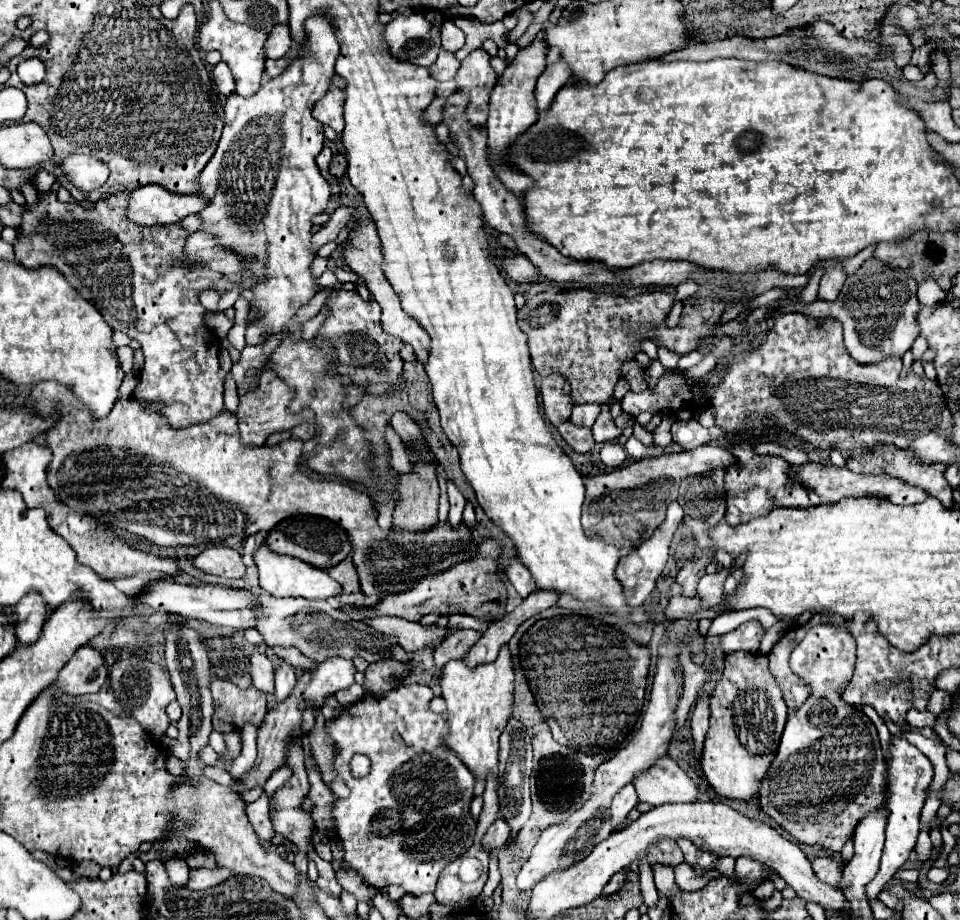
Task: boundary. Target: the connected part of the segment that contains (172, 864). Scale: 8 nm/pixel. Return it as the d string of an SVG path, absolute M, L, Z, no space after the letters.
M174 858L174 860L168 860L166 862L166 872L168 872L168 878L170 882L176 886L176 888L186 888L186 882L188 882L188 864L180 858Z

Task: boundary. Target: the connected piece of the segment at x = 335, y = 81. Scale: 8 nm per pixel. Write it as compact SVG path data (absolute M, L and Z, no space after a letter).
M334 74L330 78L330 86L326 94L312 106L312 116L320 120L324 126L334 128L338 134L344 130L344 118L342 118L342 104L344 104L344 80Z

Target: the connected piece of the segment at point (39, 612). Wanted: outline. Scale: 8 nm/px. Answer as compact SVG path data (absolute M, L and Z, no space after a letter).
M30 594L22 602L18 602L16 622L12 626L20 646L30 646L40 638L42 626L46 622L46 612L46 604L38 594Z

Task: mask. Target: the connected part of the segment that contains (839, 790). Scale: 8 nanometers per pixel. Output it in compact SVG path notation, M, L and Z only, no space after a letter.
M830 624L812 626L804 640L790 654L790 668L800 676L810 688L808 700L794 712L790 712L784 734L780 738L778 754L770 766L770 774L762 780L760 786L760 808L780 824L790 836L804 844L818 844L840 852L848 836L854 832L858 820L882 804L886 766L880 750L880 740L874 724L866 714L842 702L840 694L852 678L856 660L856 644L848 630L834 628Z

